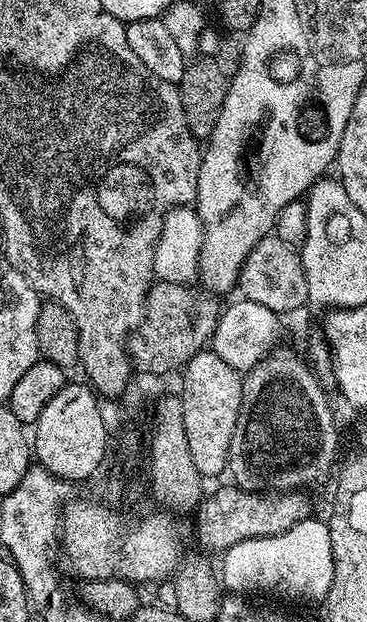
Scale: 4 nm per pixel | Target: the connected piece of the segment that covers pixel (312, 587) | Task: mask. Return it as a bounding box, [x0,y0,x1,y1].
[220,516,334,602]

